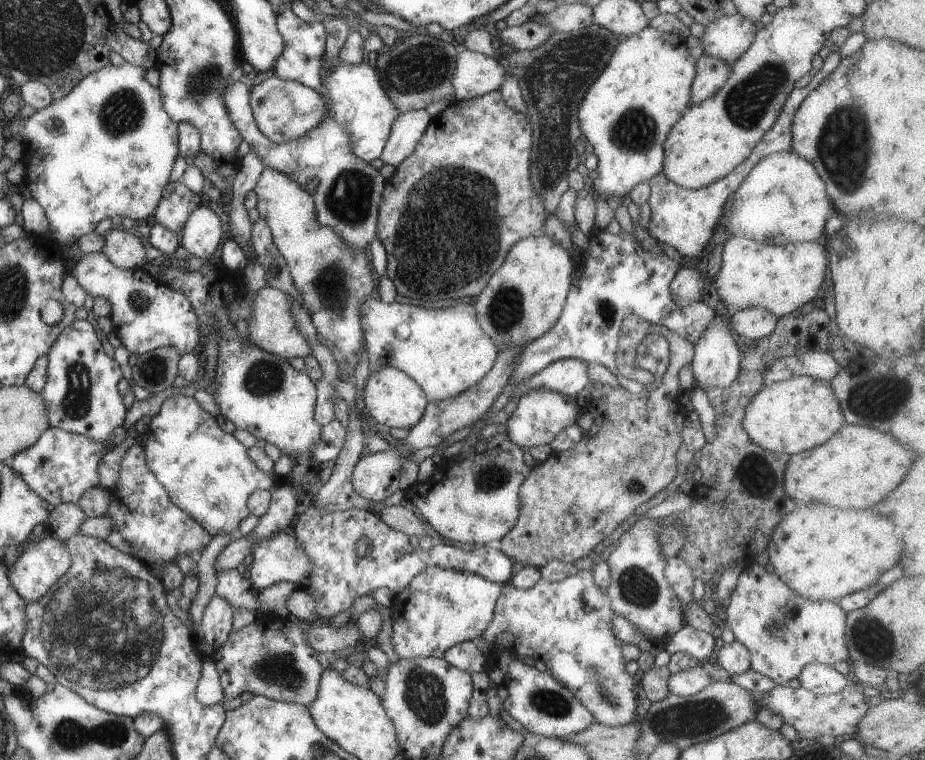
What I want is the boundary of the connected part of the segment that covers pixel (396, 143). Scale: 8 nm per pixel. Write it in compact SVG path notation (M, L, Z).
M413 109L399 113L393 120L389 136L378 156L382 164L396 167L414 149L431 117L425 109Z

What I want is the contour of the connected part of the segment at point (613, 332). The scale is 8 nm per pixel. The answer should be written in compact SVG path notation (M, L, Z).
M594 229L587 234L587 238L589 243L587 251L576 250L579 256L581 256L582 275L575 286L570 287L559 318L546 333L534 338L530 343L523 346L521 354L514 361L514 369L510 374L508 382L513 381L514 385L516 385L557 359L579 359L584 360L588 364L603 365L611 374L618 378L619 386L642 392L647 388L646 386L642 384L636 385L635 382L629 383L623 376L618 374L615 367L614 353L621 320L627 315L637 315L639 318L646 320L647 323L668 328L675 335L689 341L692 345L697 342L701 333L706 329L707 324L712 321L714 312L702 301L680 307L672 299L669 283L679 266L677 262L670 260L667 255L663 254L661 258L653 258L648 251L643 251L633 234L626 234L623 230L617 235L612 235L604 229Z

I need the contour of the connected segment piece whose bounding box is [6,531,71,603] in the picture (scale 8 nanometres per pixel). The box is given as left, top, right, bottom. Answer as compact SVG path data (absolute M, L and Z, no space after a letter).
M48 531L42 533L41 538L35 538L16 558L16 561L6 572L13 588L24 599L25 603L35 603L57 582L57 579L69 568L71 564L69 551L65 545Z

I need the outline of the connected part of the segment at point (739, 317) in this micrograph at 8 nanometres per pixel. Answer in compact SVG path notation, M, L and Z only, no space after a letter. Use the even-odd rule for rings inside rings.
M745 307L729 314L730 330L740 341L760 339L774 331L778 317L763 307Z

